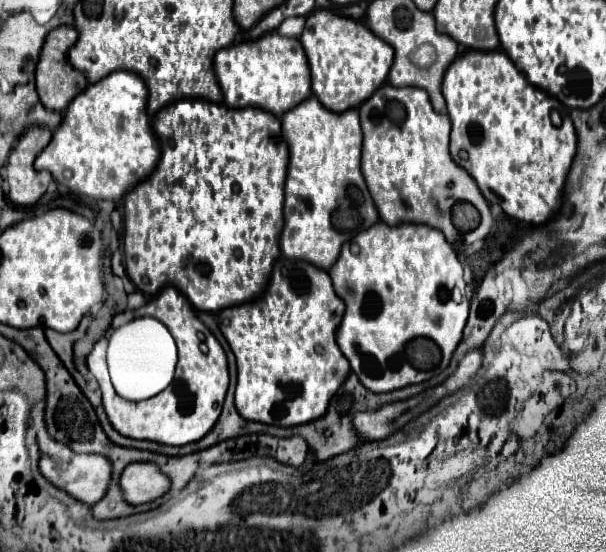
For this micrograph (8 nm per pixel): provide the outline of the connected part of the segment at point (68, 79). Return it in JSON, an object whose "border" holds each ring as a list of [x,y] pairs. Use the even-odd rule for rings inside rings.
{"border":[[[58,27],[54,31],[48,33],[44,47],[40,51],[40,59],[36,63],[36,91],[40,95],[40,101],[46,109],[50,111],[58,111],[64,113],[68,103],[80,93],[84,91],[84,87],[88,85],[88,81],[84,79],[84,75],[80,71],[76,71],[70,63],[68,63],[68,49],[72,47],[72,43],[76,43],[76,29],[72,27]]]}

